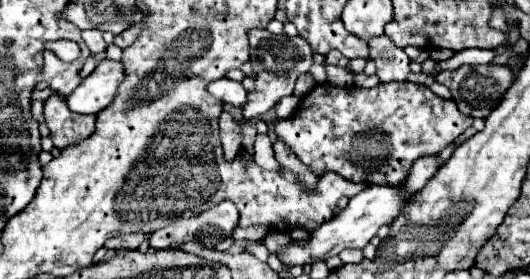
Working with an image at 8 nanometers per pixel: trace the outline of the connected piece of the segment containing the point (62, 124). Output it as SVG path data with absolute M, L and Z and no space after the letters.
M49 97L45 101L45 123L51 131L53 145L65 149L87 139L95 129L95 115L71 113L63 97Z

